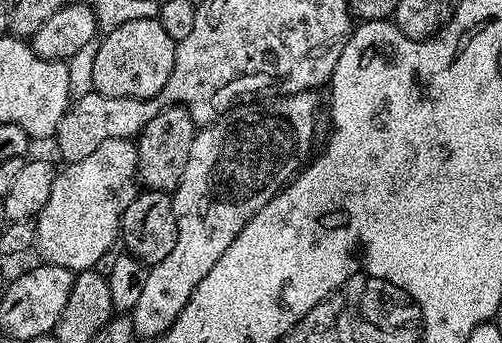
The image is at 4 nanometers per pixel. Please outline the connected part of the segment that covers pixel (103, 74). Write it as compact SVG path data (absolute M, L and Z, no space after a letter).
M158 18L145 20L129 20L120 26L112 26L98 45L95 46L95 59L93 60L93 84L98 93L118 98L153 98L165 88L165 80L169 80L169 72L173 72L176 43L161 28Z

